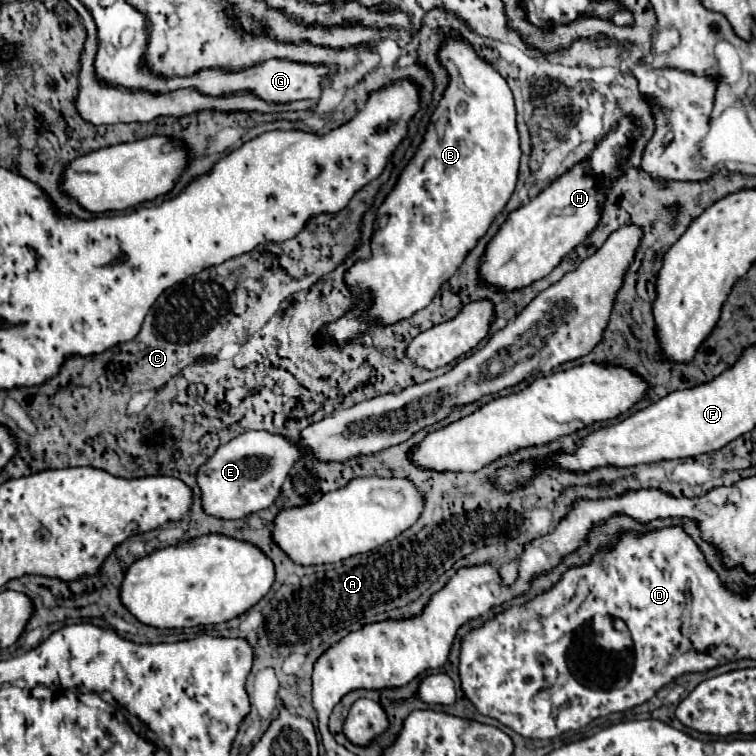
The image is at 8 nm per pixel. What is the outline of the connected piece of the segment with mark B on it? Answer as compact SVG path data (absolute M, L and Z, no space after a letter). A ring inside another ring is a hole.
M459 32L449 34L445 46L439 50L439 60L449 70L451 82L435 114L431 116L427 134L417 154L407 164L393 192L385 198L377 212L379 220L371 242L373 256L369 260L355 262L355 266L347 272L347 284L355 298L355 308L321 330L321 334L333 336L339 344L345 344L355 336L367 344L363 328L367 328L369 316L381 318L383 324L393 324L425 308L435 298L437 290L457 272L465 256L475 248L477 240L489 230L491 222L503 212L515 190L521 150L515 126L513 94L505 78L491 64L479 58L469 42L459 36Z

